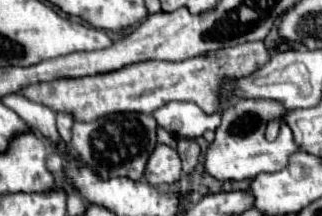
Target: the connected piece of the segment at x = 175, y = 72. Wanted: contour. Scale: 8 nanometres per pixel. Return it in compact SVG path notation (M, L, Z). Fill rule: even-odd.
M246 42L234 48L224 48L212 54L202 54L196 58L188 58L182 62L138 62L124 66L110 74L98 74L98 76L86 76L76 80L52 80L28 86L20 90L22 96L26 96L32 102L44 104L52 108L54 112L72 112L76 120L96 120L104 114L114 112L144 112L152 114L160 106L166 106L168 102L194 102L204 112L212 114L222 110L222 104L218 100L220 82L224 78L240 78L248 76L260 66L264 66L270 58L268 48L264 42Z

